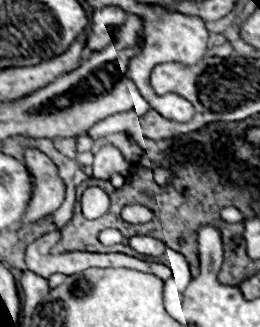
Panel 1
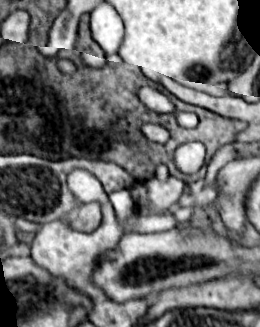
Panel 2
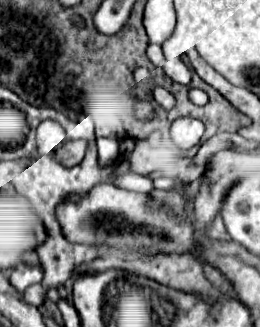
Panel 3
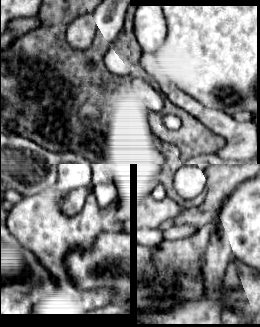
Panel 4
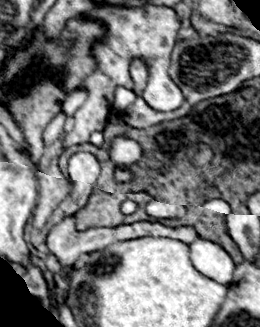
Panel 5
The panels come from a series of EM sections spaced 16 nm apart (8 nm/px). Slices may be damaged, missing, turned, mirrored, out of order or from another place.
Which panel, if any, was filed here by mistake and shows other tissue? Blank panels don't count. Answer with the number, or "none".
none

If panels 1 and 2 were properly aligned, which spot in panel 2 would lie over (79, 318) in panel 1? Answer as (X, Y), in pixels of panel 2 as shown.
(208, 45)

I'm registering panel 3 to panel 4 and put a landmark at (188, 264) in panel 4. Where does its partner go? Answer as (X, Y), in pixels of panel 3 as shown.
(177, 214)

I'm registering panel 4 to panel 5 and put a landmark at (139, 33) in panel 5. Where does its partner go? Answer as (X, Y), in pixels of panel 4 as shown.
(48, 229)

